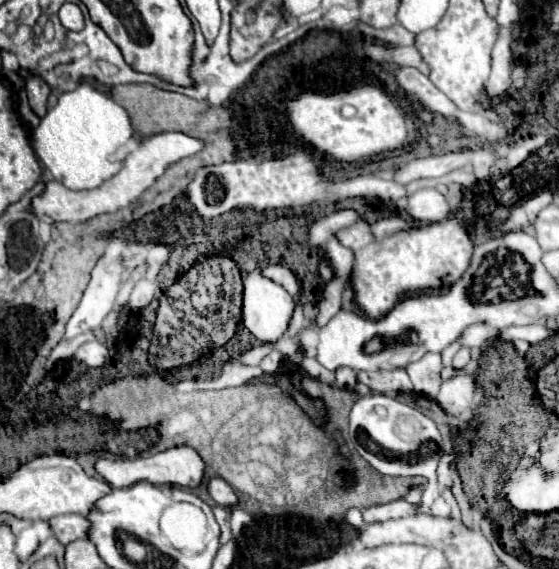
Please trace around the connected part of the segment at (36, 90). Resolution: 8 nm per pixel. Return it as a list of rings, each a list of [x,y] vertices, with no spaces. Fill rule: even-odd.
[[[33,76],[27,80],[27,98],[29,98],[29,106],[31,110],[43,118],[47,112],[47,96],[49,96],[49,86],[45,84],[45,80],[41,80],[39,76]]]

